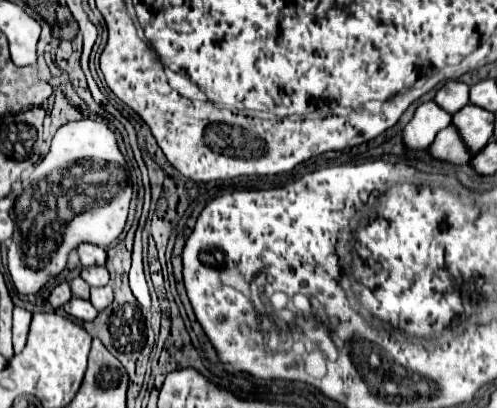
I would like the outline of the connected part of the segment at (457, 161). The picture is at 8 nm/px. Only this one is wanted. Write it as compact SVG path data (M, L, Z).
M451 127L439 131L435 141L429 145L427 151L433 159L439 159L439 161L445 161L445 163L451 163L451 165L463 165L473 155L471 151L467 151L463 147L463 141L459 141L459 133Z

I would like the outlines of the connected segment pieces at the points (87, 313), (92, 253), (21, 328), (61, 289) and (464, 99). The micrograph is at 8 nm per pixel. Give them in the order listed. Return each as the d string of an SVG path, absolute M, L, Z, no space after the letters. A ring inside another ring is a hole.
M71 299L67 305L65 305L65 311L67 315L79 319L79 321L93 321L97 317L97 309L91 305L91 301L85 301L85 299Z
M83 243L79 245L79 259L81 259L81 265L89 267L89 265L105 265L107 261L107 251L99 245L93 245L93 243Z
M15 307L15 311L13 311L13 349L15 349L15 353L23 351L23 347L25 347L29 323L31 323L31 313L23 307Z
M64 281L56 286L49 295L49 304L53 309L63 307L72 297L71 288L68 282Z
M447 81L433 97L433 101L443 107L443 111L447 111L449 115L457 113L463 105L469 103L469 85L465 85L463 81Z

